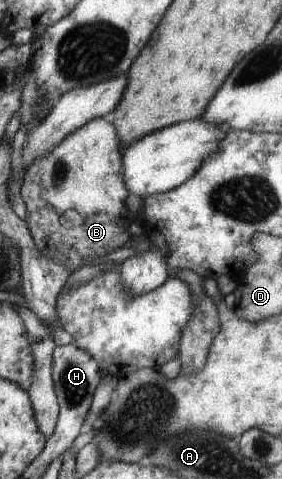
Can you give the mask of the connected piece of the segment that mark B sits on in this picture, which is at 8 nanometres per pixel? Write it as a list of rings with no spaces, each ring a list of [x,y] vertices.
[[[101,117],[93,119],[88,122],[87,125],[83,125],[80,129],[77,129],[75,133],[71,133],[65,140],[57,145],[51,153],[45,157],[38,157],[30,164],[30,167],[25,170],[23,184],[20,188],[21,200],[25,202],[27,206],[27,217],[24,220],[29,228],[29,232],[34,240],[37,250],[43,255],[49,258],[56,258],[59,262],[62,262],[71,272],[77,269],[83,268],[85,265],[93,265],[98,259],[102,259],[108,252],[113,252],[122,248],[125,243],[132,238],[129,234],[129,226],[133,223],[127,218],[129,213],[127,208],[127,196],[130,192],[124,182],[124,164],[121,164],[121,150],[119,150],[119,135],[116,133],[116,127],[109,117]]]

